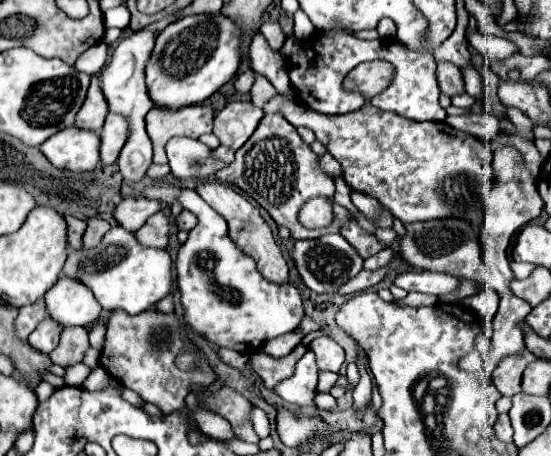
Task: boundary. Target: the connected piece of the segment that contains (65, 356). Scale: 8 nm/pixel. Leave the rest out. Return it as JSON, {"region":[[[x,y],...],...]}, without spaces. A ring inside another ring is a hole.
{"region":[[[65,328],[61,332],[59,346],[49,354],[53,364],[63,368],[83,362],[85,352],[89,350],[89,332],[85,328]]]}

